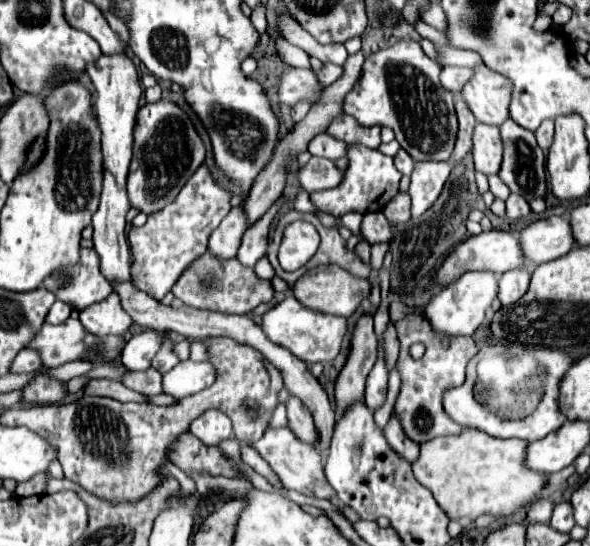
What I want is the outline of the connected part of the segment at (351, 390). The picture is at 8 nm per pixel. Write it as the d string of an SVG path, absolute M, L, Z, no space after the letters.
M363 314L357 320L351 332L349 352L351 354L347 356L347 362L335 380L337 416L341 416L351 404L363 400L365 380L377 360L377 336L371 314Z

